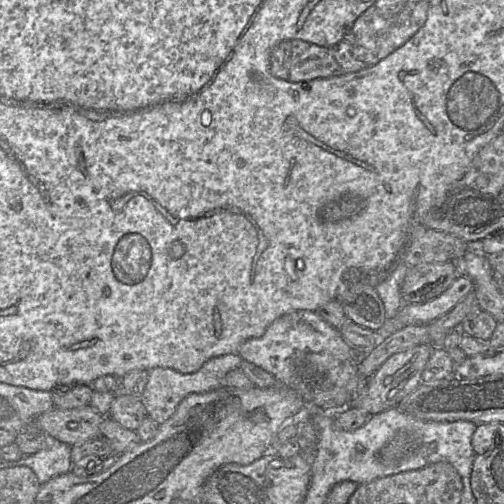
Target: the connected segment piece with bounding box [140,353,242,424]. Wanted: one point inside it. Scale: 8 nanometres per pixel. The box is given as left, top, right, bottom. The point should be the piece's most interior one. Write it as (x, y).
(166, 388)

